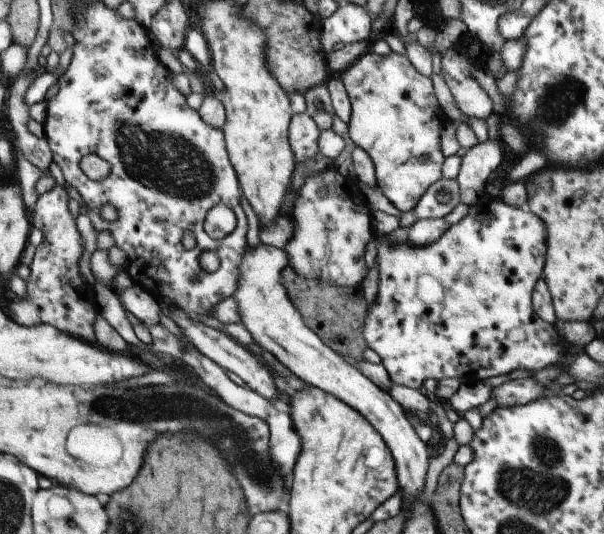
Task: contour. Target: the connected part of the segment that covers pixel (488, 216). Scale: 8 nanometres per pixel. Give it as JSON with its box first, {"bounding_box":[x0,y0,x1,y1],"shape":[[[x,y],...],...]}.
{"bounding_box":[364,198,571,390],"shape":[[[497,198],[495,201],[485,199],[471,206],[468,216],[462,222],[452,225],[452,230],[448,230],[438,242],[430,244],[430,246],[416,248],[416,246],[410,246],[407,241],[401,244],[392,244],[386,235],[382,236],[382,242],[377,246],[378,292],[375,300],[369,304],[368,314],[365,318],[364,338],[369,348],[381,357],[392,384],[404,385],[414,390],[419,390],[422,386],[425,387],[425,382],[428,379],[442,381],[443,378],[458,378],[468,384],[496,378],[519,369],[541,371],[550,368],[550,366],[560,366],[562,362],[567,361],[568,354],[571,353],[571,346],[558,333],[554,323],[546,322],[544,318],[540,318],[540,314],[536,314],[534,303],[536,285],[545,274],[547,265],[547,238],[548,227],[543,218],[536,216],[527,206],[521,208],[508,206],[506,202],[502,201],[502,198]]]}

